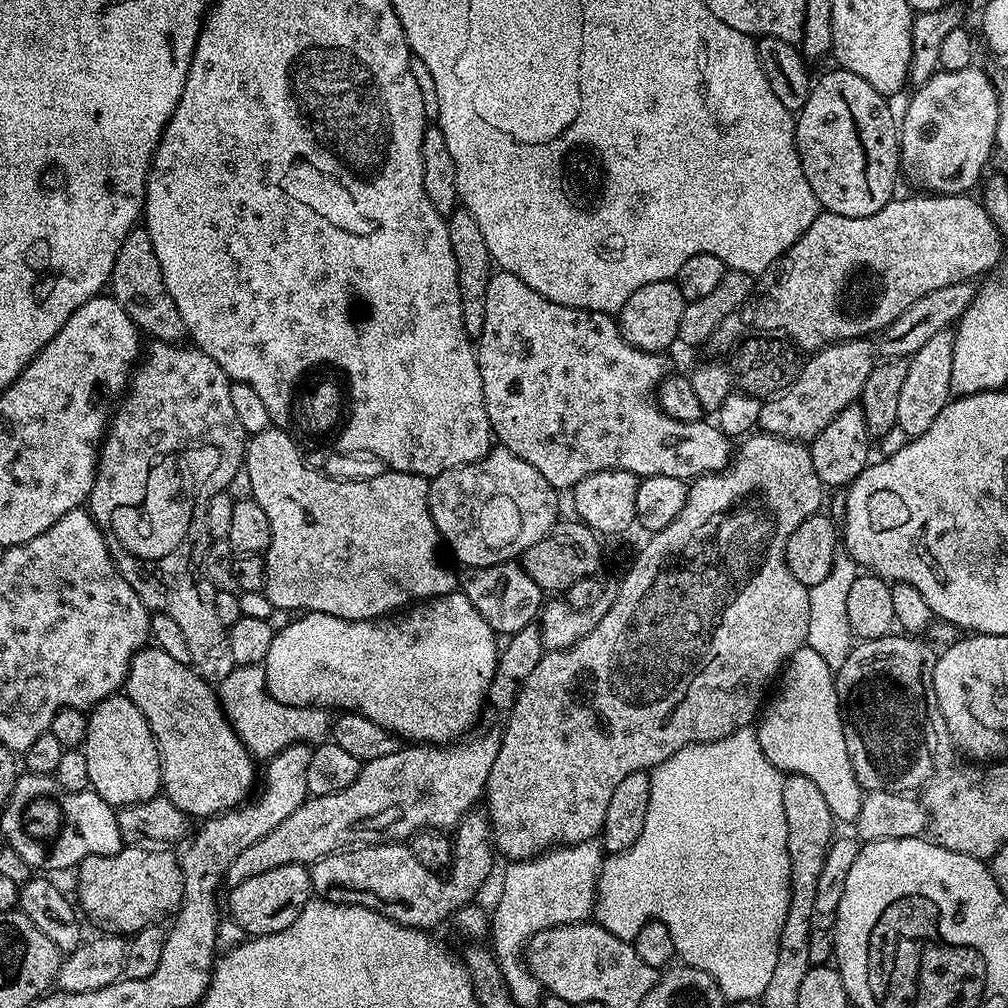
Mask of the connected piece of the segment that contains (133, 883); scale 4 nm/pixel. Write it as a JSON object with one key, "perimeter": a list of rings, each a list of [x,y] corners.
{"perimeter":[[[125,846],[113,856],[88,856],[78,865],[80,872],[80,904],[83,915],[97,920],[101,929],[112,934],[131,934],[151,924],[164,922],[171,912],[175,913],[182,902],[182,870],[177,853],[161,850],[156,846]]]}

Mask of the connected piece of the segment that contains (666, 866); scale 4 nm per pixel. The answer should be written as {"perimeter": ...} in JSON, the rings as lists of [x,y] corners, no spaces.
{"perimeter":[[[749,726],[740,728],[717,740],[708,740],[705,744],[687,744],[678,750],[666,762],[651,769],[650,802],[646,810],[646,818],[642,826],[642,834],[638,834],[638,842],[625,852],[608,854],[603,857],[600,874],[596,877],[596,899],[594,901],[594,920],[610,934],[632,942],[638,930],[648,920],[660,920],[670,930],[670,938],[674,938],[674,950],[687,967],[706,970],[714,982],[722,990],[725,1001],[737,1000],[759,1001],[763,997],[766,986],[770,986],[770,977],[774,975],[774,966],[778,966],[778,942],[782,934],[782,926],[786,922],[786,914],[790,906],[790,854],[788,853],[788,835],[786,834],[786,810],[782,810],[782,786],[784,776],[763,753],[759,744],[757,729]]]}

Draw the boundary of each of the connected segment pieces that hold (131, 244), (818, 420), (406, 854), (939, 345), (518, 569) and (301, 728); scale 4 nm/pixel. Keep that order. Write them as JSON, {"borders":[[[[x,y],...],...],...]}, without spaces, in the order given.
{"borders":[[[[137,226],[122,242],[122,250],[118,250],[112,279],[110,294],[130,314],[145,337],[161,340],[167,344],[181,343],[188,331],[182,322],[182,314],[178,314],[178,306],[174,306],[174,298],[166,290],[166,282],[162,278],[162,266],[158,266],[158,258],[154,254],[154,242],[150,242],[147,228]]],[[[871,339],[842,340],[835,344],[827,344],[818,352],[813,352],[803,361],[798,378],[779,396],[765,400],[760,406],[761,433],[770,436],[781,436],[787,440],[811,442],[814,437],[846,406],[857,403],[862,386],[866,386],[866,378],[870,378],[870,370],[874,363],[874,344]]],[[[480,810],[467,812],[460,819],[454,832],[454,863],[450,868],[452,880],[434,878],[434,873],[414,858],[407,843],[397,842],[336,852],[316,861],[310,868],[313,889],[320,894],[328,894],[324,892],[331,888],[336,892],[352,892],[350,900],[353,904],[361,904],[407,928],[432,930],[447,916],[455,917],[464,905],[471,905],[492,872],[492,829],[485,820],[485,813]]],[[[943,328],[924,343],[913,356],[907,357],[908,369],[902,381],[902,390],[898,390],[898,418],[896,428],[905,432],[905,437],[920,436],[930,426],[934,426],[934,418],[942,414],[948,405],[951,386],[950,370],[954,368],[954,332],[952,328]]],[[[516,562],[464,568],[458,580],[458,588],[466,598],[470,598],[474,610],[486,618],[492,631],[497,634],[511,634],[533,623],[546,600],[545,593],[535,584],[534,579]]],[[[242,664],[218,684],[220,706],[224,715],[248,747],[257,761],[267,762],[292,744],[311,741],[312,731],[320,724],[321,713],[317,709],[295,708],[278,702],[268,692],[263,667],[259,664]]]]}

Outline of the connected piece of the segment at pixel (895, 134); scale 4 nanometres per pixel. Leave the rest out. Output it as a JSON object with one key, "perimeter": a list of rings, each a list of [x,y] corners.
{"perimeter":[[[833,67],[833,72],[825,74],[813,83],[806,98],[806,106],[795,117],[796,149],[802,162],[802,174],[814,190],[814,198],[825,212],[842,214],[846,218],[866,218],[878,214],[892,199],[896,188],[896,175],[902,172],[900,163],[900,134],[897,117],[892,117],[889,101],[858,74],[847,72],[845,68]]]}

